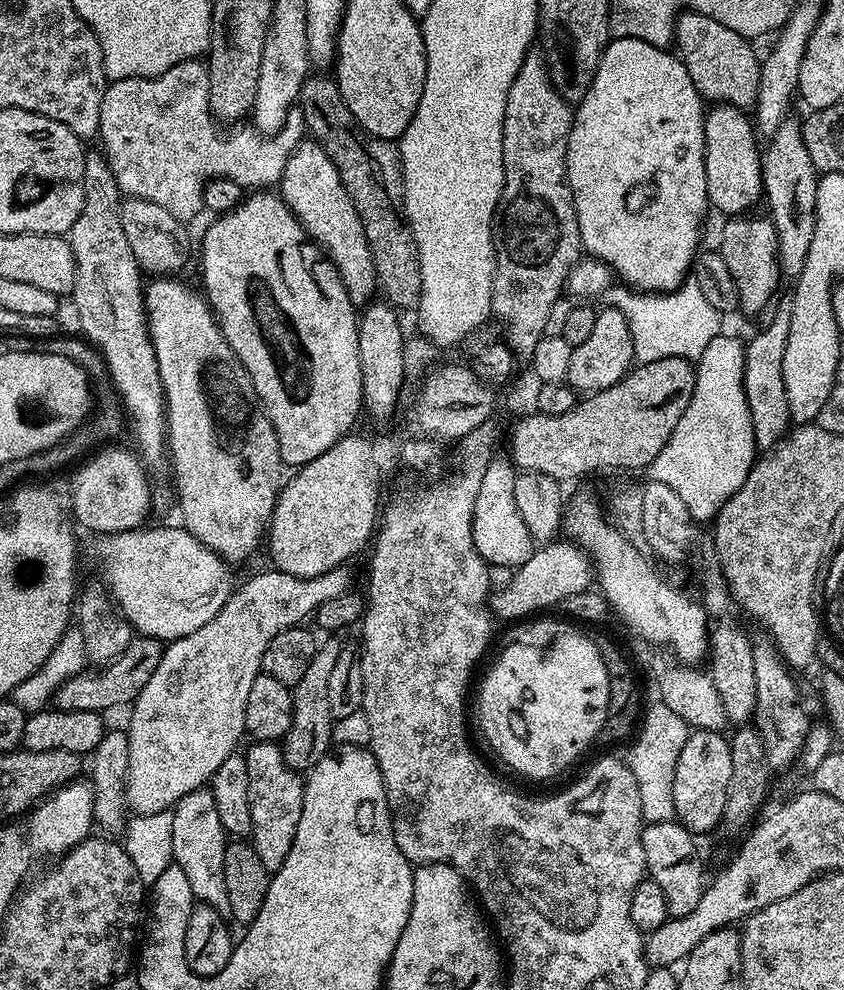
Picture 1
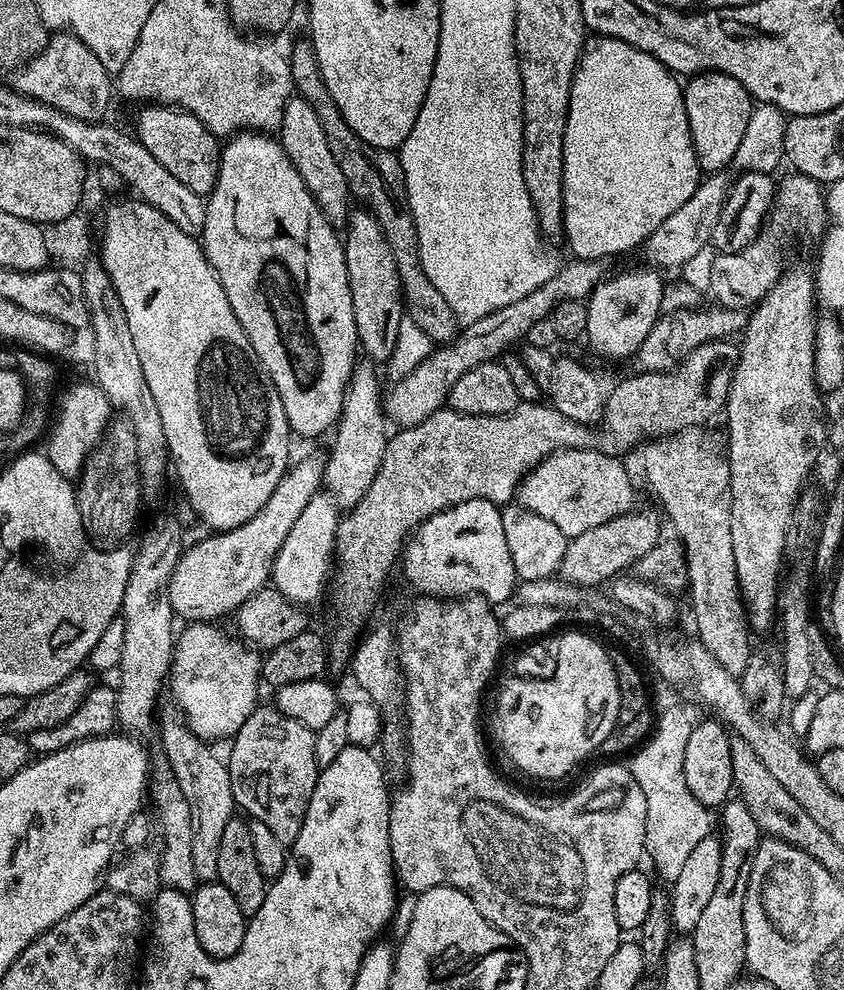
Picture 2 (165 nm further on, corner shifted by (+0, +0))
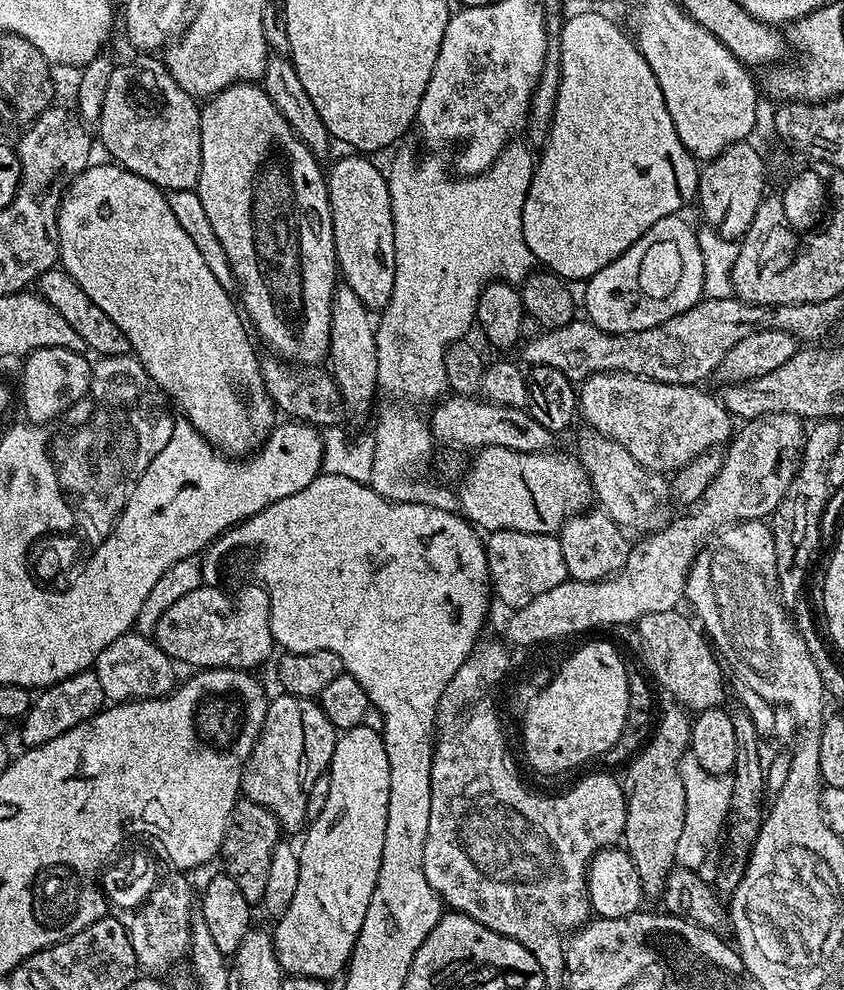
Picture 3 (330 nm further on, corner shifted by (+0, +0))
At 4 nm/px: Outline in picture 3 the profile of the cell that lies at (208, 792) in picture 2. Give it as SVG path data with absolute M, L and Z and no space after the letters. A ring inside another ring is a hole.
M135 630L114 638L114 642L110 642L110 646L98 654L94 665L98 682L102 685L102 694L108 702L149 700L166 696L177 687L176 668L177 665L171 658L156 645L155 639L141 636Z

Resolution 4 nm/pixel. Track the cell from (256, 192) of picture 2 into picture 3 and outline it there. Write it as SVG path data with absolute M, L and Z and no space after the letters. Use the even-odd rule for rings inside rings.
M256 82L232 84L211 97L201 107L200 129L202 170L194 191L202 198L202 210L206 210L214 234L226 250L243 311L246 316L248 311L255 335L260 335L272 347L269 349L289 364L323 365L330 346L332 295L338 287L338 269L328 182L325 169L320 169L321 161L296 137L290 122L282 118L278 106Z

